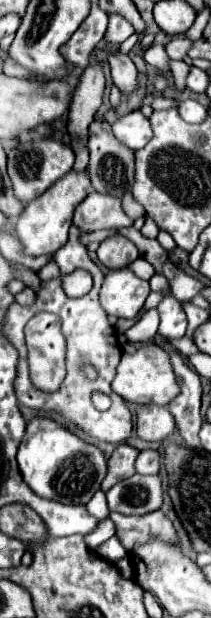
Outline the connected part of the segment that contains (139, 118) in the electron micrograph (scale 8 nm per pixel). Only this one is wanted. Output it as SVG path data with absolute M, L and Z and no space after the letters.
M132 111L124 117L120 117L114 125L114 135L132 151L142 149L152 139L152 127L150 119L142 115L142 111Z

